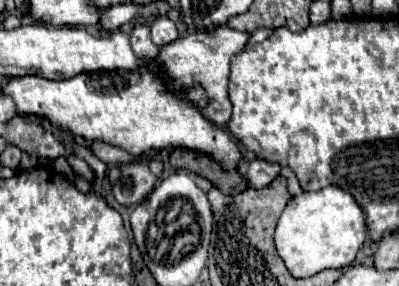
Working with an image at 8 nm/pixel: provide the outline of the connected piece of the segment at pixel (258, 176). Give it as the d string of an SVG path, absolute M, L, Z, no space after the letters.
M253 160L249 164L249 170L247 170L249 186L253 186L253 188L265 188L267 184L271 184L271 180L275 176L279 176L279 170L281 170L281 166L275 164L275 162Z

